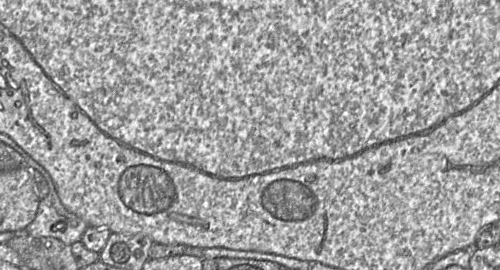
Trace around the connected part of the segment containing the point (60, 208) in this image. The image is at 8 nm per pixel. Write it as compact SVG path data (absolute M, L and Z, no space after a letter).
M53 182L47 184L49 193L40 200L35 219L26 232L33 237L52 237L66 245L81 241L88 225L62 205Z

